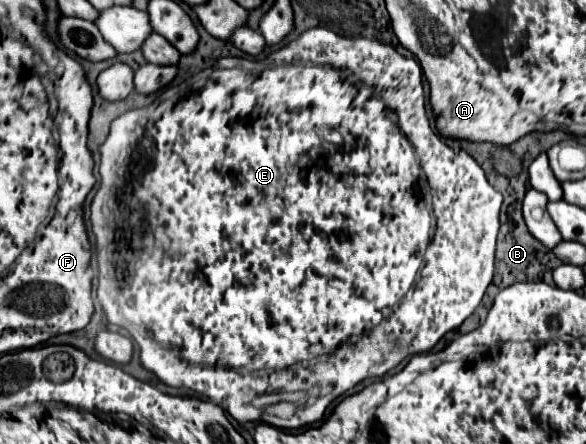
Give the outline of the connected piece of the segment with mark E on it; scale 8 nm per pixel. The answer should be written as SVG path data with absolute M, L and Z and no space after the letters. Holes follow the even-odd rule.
M311 28L311 30L303 32L299 36L299 40L287 44L279 52L295 52L295 62L281 60L283 54L279 54L279 56L273 54L267 62L267 68L265 68L259 62L245 62L245 60L237 62L237 58L227 58L229 60L227 68L211 68L211 70L205 70L205 72L189 78L187 82L183 82L179 86L167 88L159 96L157 106L153 104L149 108L129 110L123 116L115 118L113 124L111 124L111 132L109 132L107 140L99 148L101 150L101 166L99 166L101 188L99 188L99 192L97 192L97 196L93 198L93 204L91 204L91 224L93 224L93 232L95 232L95 238L97 238L97 250L99 250L99 256L97 256L97 260L99 260L99 290L97 290L97 294L99 294L99 302L105 310L105 314L107 314L107 320L109 320L107 329L122 336L127 336L133 344L139 345L140 361L143 362L143 366L147 370L155 372L165 384L169 384L173 388L189 388L193 392L199 392L199 394L207 396L209 400L219 404L225 412L229 412L237 422L269 422L275 428L301 428L301 426L309 426L309 424L321 420L325 408L335 398L343 396L347 390L357 386L361 380L379 378L379 376L387 374L391 368L395 368L407 356L431 350L443 338L443 334L447 334L449 330L455 330L465 318L469 318L473 314L473 310L479 306L479 302L481 302L487 286L491 284L491 278L493 278L495 242L497 242L497 232L499 232L499 208L503 204L503 196L501 196L501 192L497 192L487 182L481 166L465 150L455 152L429 126L429 118L427 118L427 110L425 110L421 66L413 58L403 58L391 46L381 44L377 40L343 38L343 36L337 36L335 32L331 32L327 28ZM429 212L435 216L433 238L429 236L429 226L431 226L431 214ZM127 290L129 290L129 306L123 306L121 302L123 302L123 296L125 296ZM275 400L293 402L297 406L293 416L291 418L279 418L273 412L269 412L267 408L271 404L275 404Z

